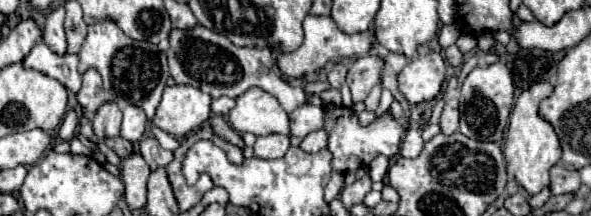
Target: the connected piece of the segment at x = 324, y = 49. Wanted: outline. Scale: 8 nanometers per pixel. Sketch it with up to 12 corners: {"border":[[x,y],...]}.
{"border":[[307,16],[295,52],[273,50],[291,78],[319,72],[337,58],[365,56],[371,32],[345,34],[329,16]]}

